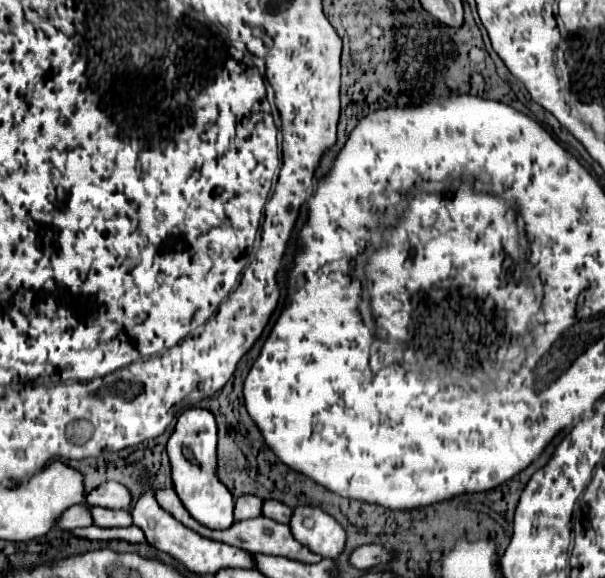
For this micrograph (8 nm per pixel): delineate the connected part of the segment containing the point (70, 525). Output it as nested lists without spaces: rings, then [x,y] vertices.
[[[70,506],[56,520],[56,528],[60,528],[60,530],[74,530],[74,528],[90,526],[90,524],[92,524],[92,516],[86,506]]]

